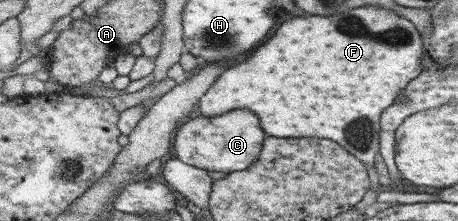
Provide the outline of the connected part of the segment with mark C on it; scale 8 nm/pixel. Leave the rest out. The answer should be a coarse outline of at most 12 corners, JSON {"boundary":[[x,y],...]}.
{"boundary":[[249,110],[188,119],[175,159],[248,169],[266,136]]}

